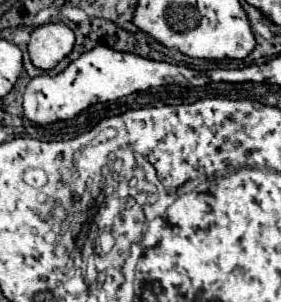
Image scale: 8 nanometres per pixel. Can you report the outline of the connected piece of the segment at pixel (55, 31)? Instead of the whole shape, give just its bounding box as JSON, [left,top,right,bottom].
[28,23,74,69]

